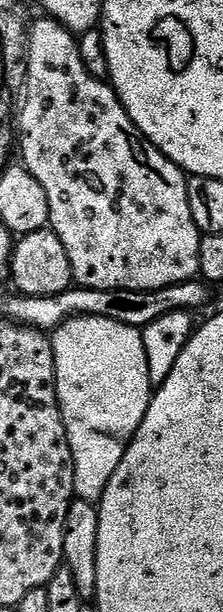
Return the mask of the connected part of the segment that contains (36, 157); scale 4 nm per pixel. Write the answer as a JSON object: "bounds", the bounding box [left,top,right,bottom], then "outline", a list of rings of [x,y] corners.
{"bounds":[18,18,202,290],"outline":[[[51,18],[38,19],[31,25],[31,44],[29,46],[29,72],[26,91],[23,93],[24,109],[18,120],[18,152],[24,155],[23,167],[28,169],[34,178],[46,190],[50,214],[48,222],[52,231],[62,238],[62,246],[70,254],[72,279],[81,288],[97,288],[98,290],[158,290],[162,286],[174,286],[193,279],[200,272],[199,246],[202,239],[200,228],[190,214],[190,198],[188,197],[188,176],[166,154],[162,154],[138,130],[138,126],[124,109],[124,103],[107,79],[93,76],[84,65],[84,56],[80,52],[80,40],[73,32]]]}

